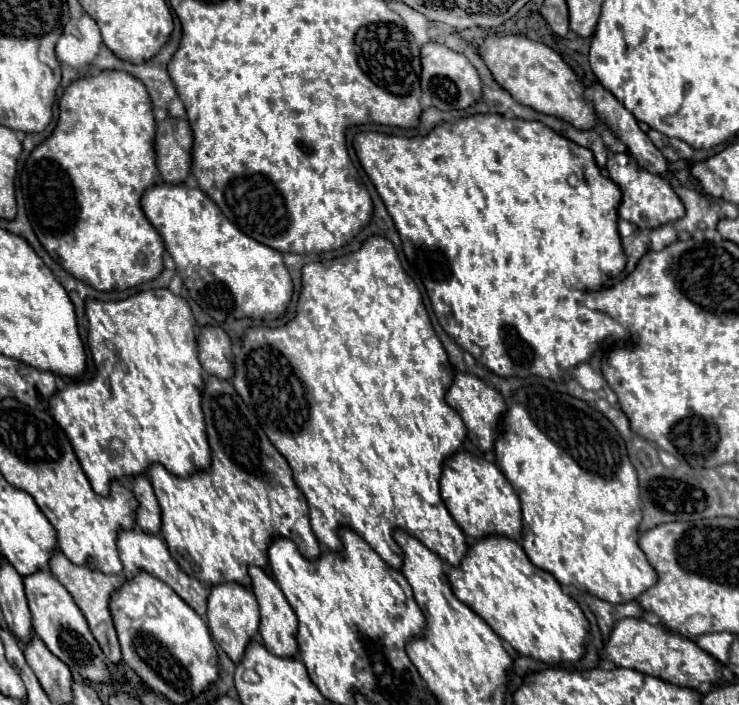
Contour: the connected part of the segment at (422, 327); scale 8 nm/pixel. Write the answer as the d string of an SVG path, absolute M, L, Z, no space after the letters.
M370 235L360 245L360 249L354 253L348 253L344 257L334 257L328 261L308 263L302 267L302 291L300 291L298 305L296 305L296 317L280 327L264 327L264 325L250 327L242 335L240 347L236 347L236 351L234 351L234 375L230 381L232 381L234 389L238 391L238 395L244 399L244 403L248 405L248 409L254 411L254 415L260 421L270 443L288 461L298 489L304 493L304 497L308 501L312 531L318 537L320 545L328 547L330 551L342 549L336 531L340 525L348 525L388 565L392 565L394 569L400 569L402 567L400 547L392 539L392 531L396 527L416 535L416 539L420 539L430 551L434 551L436 555L446 559L450 565L458 565L468 547L466 535L462 533L462 529L456 525L456 521L450 517L446 505L442 503L440 485L438 485L440 475L442 475L442 461L446 457L450 457L452 453L456 453L466 437L466 427L464 427L460 415L444 401L444 393L450 387L452 377L454 377L454 369L448 363L448 355L430 325L430 317L426 313L426 307L422 303L422 295L420 295L416 283L402 269L394 245L382 235Z

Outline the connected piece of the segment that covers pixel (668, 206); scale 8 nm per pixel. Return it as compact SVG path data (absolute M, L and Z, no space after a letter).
M616 153L608 159L608 173L610 179L620 187L622 191L622 203L618 209L618 215L630 223L636 223L640 229L656 229L666 223L674 223L686 215L684 205L680 197L674 193L672 185L654 173L648 173L642 169L630 153Z

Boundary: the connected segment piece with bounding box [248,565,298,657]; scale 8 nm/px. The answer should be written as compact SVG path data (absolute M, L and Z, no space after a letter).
M250 565L248 575L250 575L250 581L252 581L250 583L252 593L254 593L254 597L260 605L260 639L262 639L264 647L278 657L296 657L298 655L298 643L296 643L298 619L296 619L292 607L288 605L284 593L280 591L276 581L262 567Z

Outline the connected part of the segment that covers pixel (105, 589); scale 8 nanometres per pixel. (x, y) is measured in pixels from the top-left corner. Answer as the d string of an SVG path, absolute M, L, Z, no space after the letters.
M60 551L52 553L52 557L48 561L48 567L54 573L54 577L68 589L68 593L72 595L72 599L76 601L76 605L84 613L84 617L90 625L90 631L92 631L94 639L98 641L104 657L108 657L108 661L112 661L112 663L120 663L122 661L120 643L116 639L114 623L112 623L112 617L110 617L110 611L108 611L108 599L110 599L112 591L116 591L122 585L124 577L122 575L106 575L100 569L90 569L88 565L76 565L76 563L68 561Z

